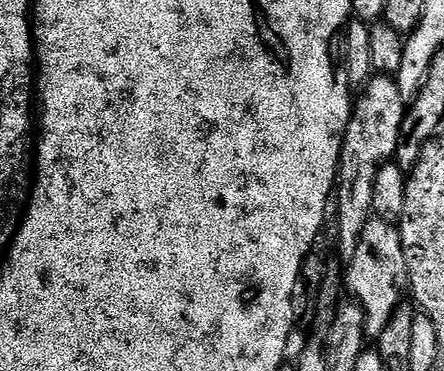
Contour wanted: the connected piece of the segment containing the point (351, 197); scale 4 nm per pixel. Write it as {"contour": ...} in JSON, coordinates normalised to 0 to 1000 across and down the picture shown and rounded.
{"contour":[[[840,205],[818,232],[811,253],[811,264],[800,264],[793,315],[784,323],[784,348],[775,358],[775,383],[766,399],[761,496],[752,512],[757,628],[766,636],[766,671],[775,687],[791,687],[802,674],[815,612],[840,571],[840,493],[858,445],[881,437],[892,420],[901,345],[914,302],[914,272],[881,205]]]}

